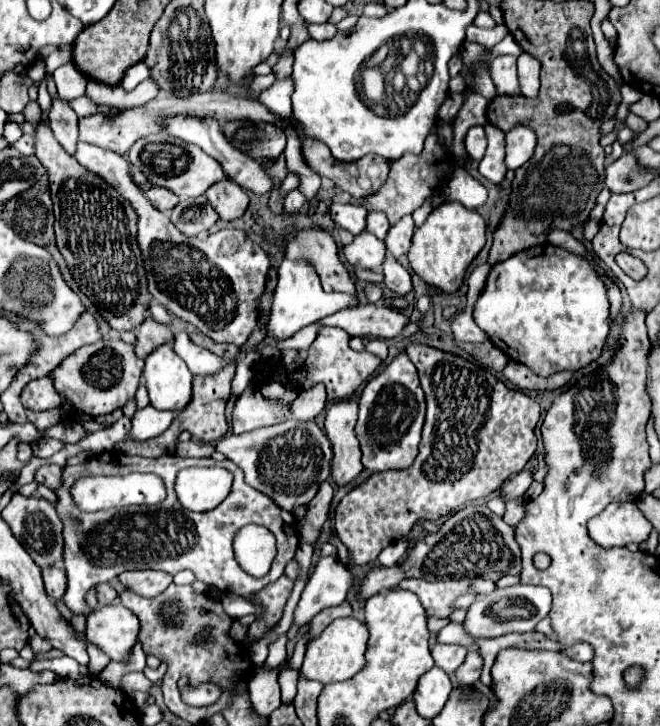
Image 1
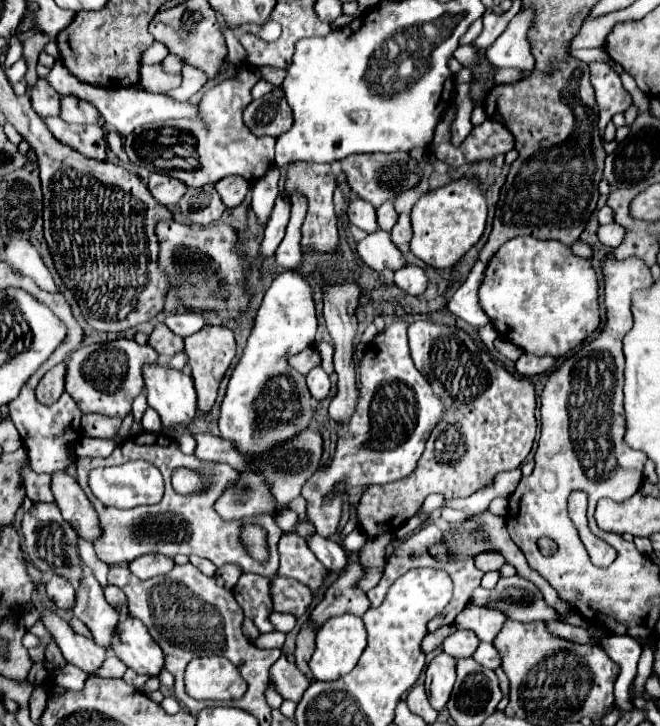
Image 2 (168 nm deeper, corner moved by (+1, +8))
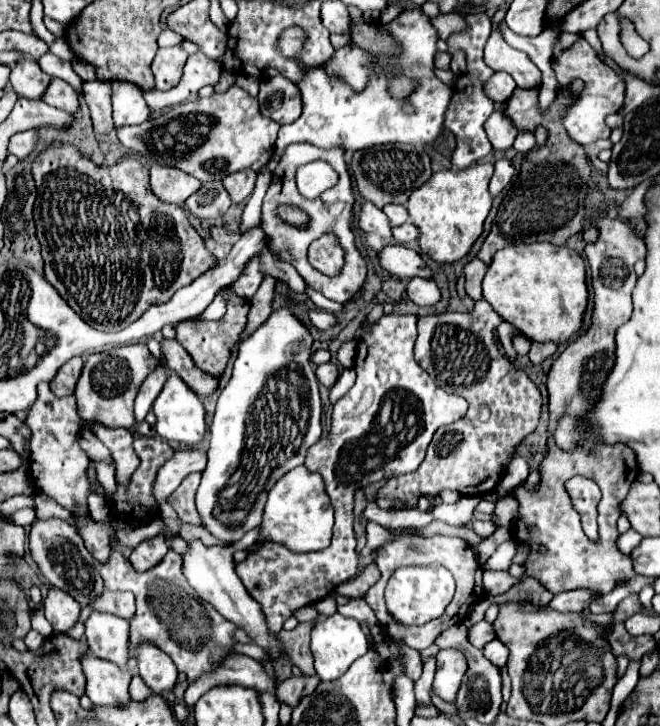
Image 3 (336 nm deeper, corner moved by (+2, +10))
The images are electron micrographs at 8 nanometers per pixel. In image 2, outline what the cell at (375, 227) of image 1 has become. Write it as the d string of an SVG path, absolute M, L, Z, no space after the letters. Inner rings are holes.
M384 203L382 207L376 209L376 213L378 213L378 225L382 231L390 231L394 227L394 223L398 221L398 213L394 211L392 203Z

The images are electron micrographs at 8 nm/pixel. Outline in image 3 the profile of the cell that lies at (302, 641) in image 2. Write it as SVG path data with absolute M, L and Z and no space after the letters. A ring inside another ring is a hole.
M299 675L299 677L289 677L283 683L279 683L275 697L281 703L287 703L291 707L297 705L297 701L305 695L311 693L311 689L315 689L315 685L319 683L319 677L309 677L309 675Z

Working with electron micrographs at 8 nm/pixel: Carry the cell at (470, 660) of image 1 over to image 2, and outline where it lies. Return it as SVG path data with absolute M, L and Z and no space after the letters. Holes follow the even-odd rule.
M480 643L476 653L474 653L474 659L488 669L498 669L500 667L500 655L498 655L498 651L492 643Z

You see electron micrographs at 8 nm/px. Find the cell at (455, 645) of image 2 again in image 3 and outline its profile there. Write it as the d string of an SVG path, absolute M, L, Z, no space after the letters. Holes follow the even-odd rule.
M479 621L473 627L469 627L467 637L469 637L469 643L473 647L481 649L485 643L489 643L491 639L495 639L495 631L493 631L493 627L487 621Z

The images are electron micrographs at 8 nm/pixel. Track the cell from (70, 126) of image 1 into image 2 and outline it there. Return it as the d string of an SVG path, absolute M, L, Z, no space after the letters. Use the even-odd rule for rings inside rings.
M40 79L36 81L34 87L28 89L28 97L30 97L30 103L32 103L32 109L46 117L46 115L58 115L60 111L60 99L58 99L58 93L50 87L50 83L46 79Z

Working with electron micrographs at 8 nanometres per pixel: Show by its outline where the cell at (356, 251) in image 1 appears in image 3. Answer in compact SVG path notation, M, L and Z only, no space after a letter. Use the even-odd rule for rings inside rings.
M385 245L377 251L379 267L393 277L431 277L431 269L425 265L421 255L403 245Z

